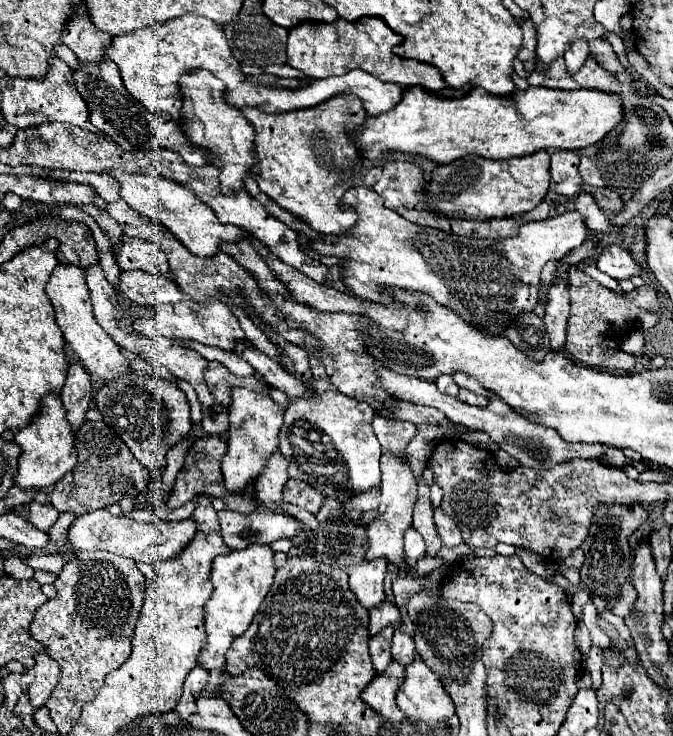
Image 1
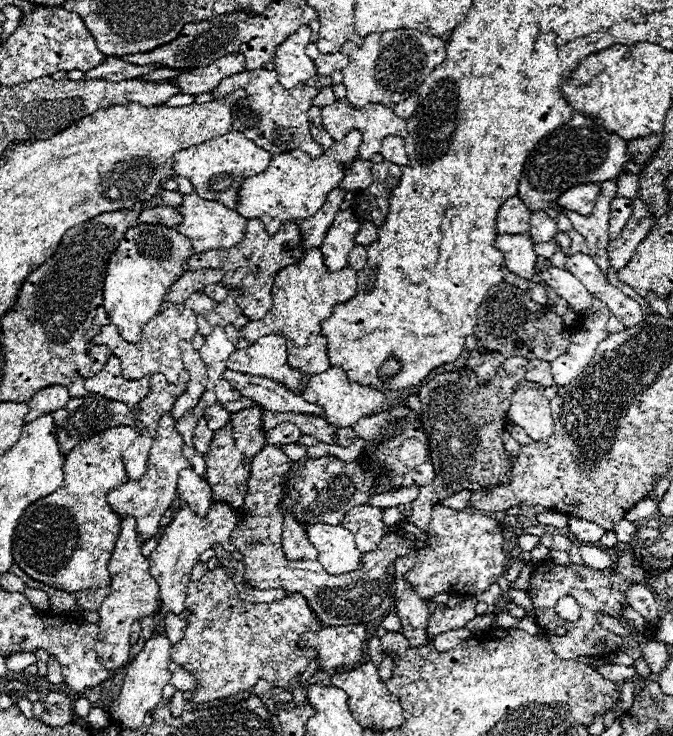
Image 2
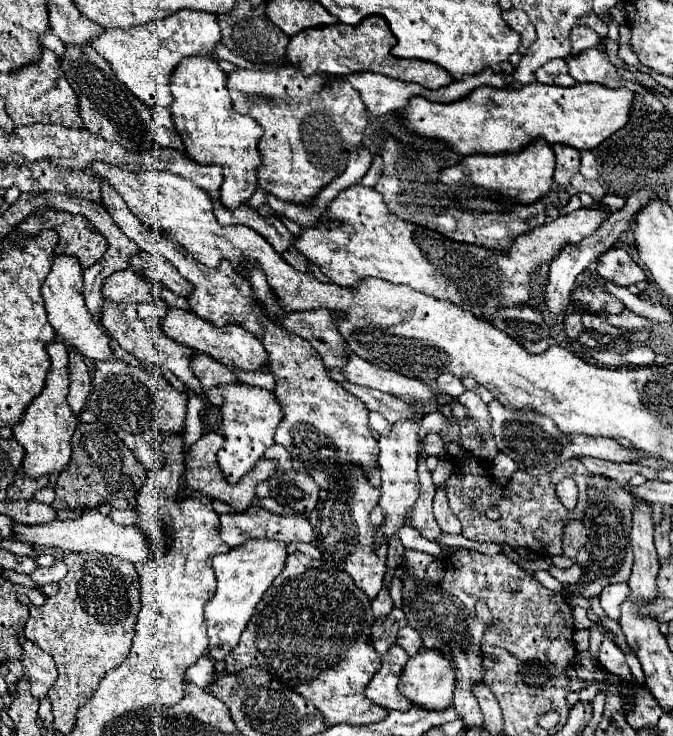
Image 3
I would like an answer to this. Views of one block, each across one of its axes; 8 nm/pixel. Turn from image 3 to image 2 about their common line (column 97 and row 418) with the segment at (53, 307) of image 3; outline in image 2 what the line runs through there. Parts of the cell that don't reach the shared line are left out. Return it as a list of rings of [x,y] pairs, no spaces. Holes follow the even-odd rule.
[[[330,368],[322,374],[314,374],[306,380],[306,386],[300,390],[300,396],[306,402],[314,402],[324,408],[324,420],[330,422],[330,426],[342,428],[342,426],[354,426],[360,418],[376,414],[388,406],[388,400],[384,392],[374,390],[370,386],[360,386],[356,382],[348,382],[342,368]]]

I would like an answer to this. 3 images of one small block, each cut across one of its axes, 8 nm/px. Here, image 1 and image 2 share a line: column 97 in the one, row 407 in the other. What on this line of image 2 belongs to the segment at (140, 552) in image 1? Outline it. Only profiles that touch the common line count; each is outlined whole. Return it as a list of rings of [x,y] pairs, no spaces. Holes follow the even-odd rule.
[[[520,386],[514,392],[508,418],[524,428],[532,440],[546,440],[554,430],[550,400],[534,386]]]

